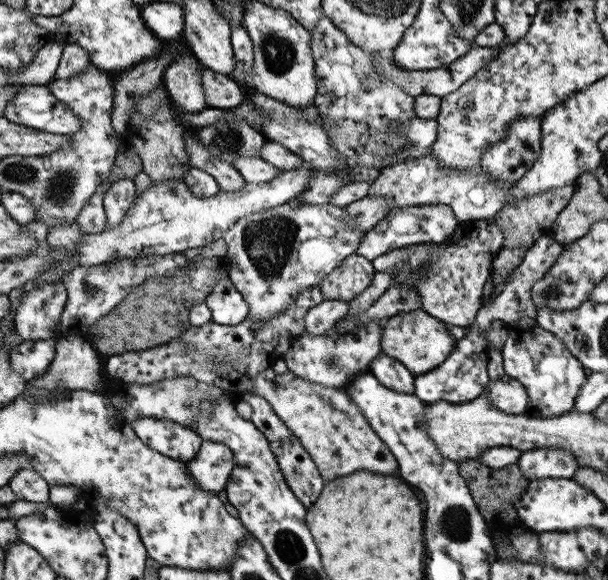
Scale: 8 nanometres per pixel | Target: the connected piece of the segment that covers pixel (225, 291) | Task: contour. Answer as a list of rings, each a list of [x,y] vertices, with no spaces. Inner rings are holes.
[[[220,275],[205,297],[204,302],[212,312],[214,323],[235,326],[246,320],[249,312],[247,301],[230,282],[230,278]]]

